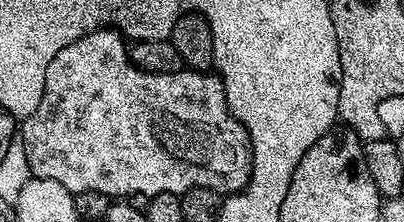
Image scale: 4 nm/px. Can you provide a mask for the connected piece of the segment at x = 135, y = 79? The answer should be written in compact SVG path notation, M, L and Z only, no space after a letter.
M108 27L98 28L83 38L63 46L55 58L51 58L51 66L47 66L47 78L43 86L43 98L39 106L35 106L35 114L20 121L19 137L26 150L27 162L34 177L51 179L65 186L76 194L83 190L99 190L111 198L128 198L131 194L147 194L158 196L164 192L183 194L192 188L210 188L222 194L232 194L245 189L249 184L249 175L253 170L253 147L249 144L249 135L240 122L233 117L229 103L225 97L225 86L220 75L205 76L201 70L182 70L180 72L145 72L133 65L129 58L127 44L120 32Z

